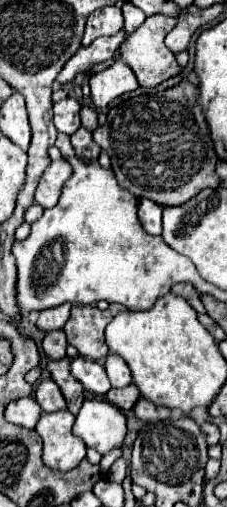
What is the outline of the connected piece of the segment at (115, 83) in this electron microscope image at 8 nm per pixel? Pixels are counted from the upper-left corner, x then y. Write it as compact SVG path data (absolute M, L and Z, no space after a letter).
M121 61L113 63L109 69L101 73L95 73L89 83L91 83L91 99L95 107L107 107L115 97L135 91L139 87L133 71Z

